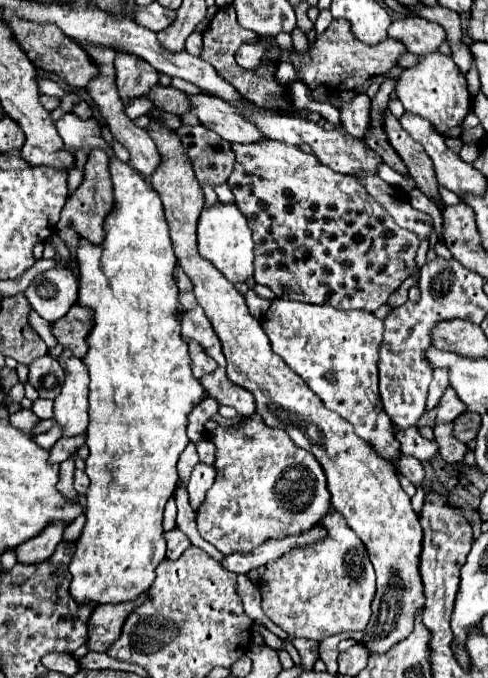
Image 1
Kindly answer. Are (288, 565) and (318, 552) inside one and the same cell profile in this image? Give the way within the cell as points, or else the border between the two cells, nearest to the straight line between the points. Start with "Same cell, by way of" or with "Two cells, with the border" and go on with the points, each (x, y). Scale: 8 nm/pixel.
Same cell, by way of (301, 560)

